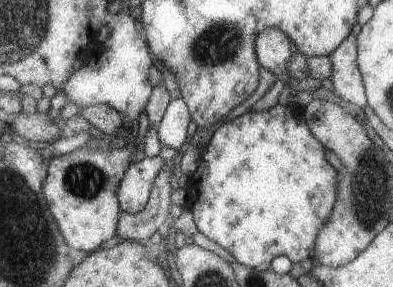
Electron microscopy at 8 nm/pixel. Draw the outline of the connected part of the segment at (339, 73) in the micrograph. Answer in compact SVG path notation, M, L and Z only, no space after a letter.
M350 34L333 53L327 54L332 66L330 80L333 94L353 108L367 105L365 88L356 64L356 36Z

